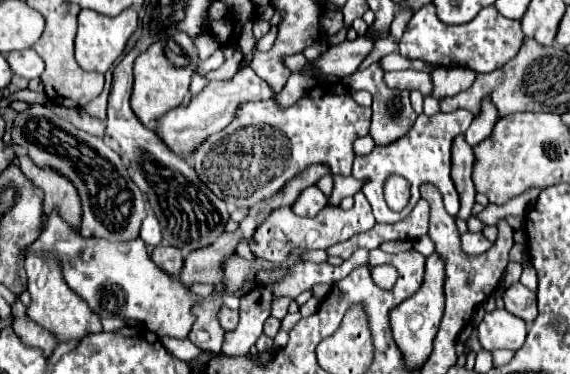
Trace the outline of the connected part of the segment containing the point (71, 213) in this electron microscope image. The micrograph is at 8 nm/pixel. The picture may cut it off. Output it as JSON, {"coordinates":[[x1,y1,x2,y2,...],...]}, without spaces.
{"coordinates":[[17,156,17,164,19,164,21,172,35,186,45,190,45,214,59,208,61,216,69,224,79,228,79,224,81,224,81,204,79,204,79,196,77,196,75,186,67,178,63,178,63,176,51,172,51,170,37,168,29,160,29,156]]}

